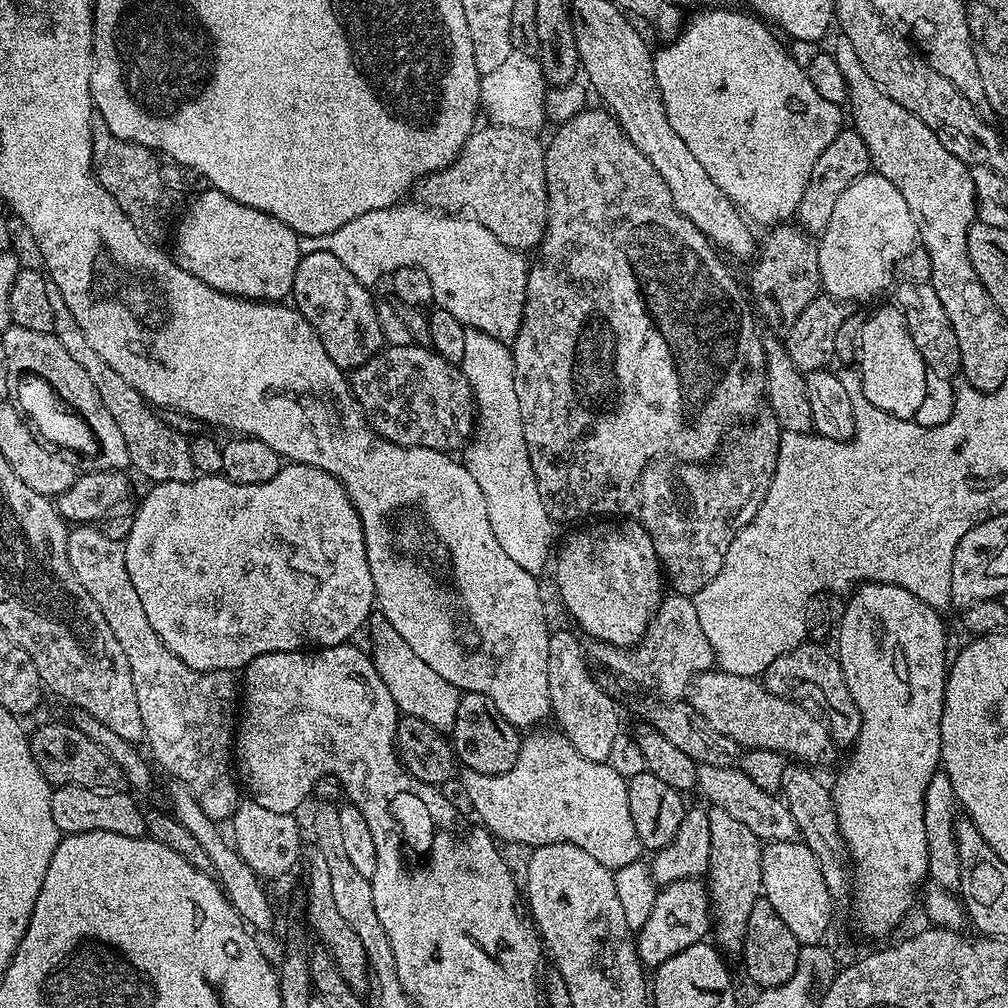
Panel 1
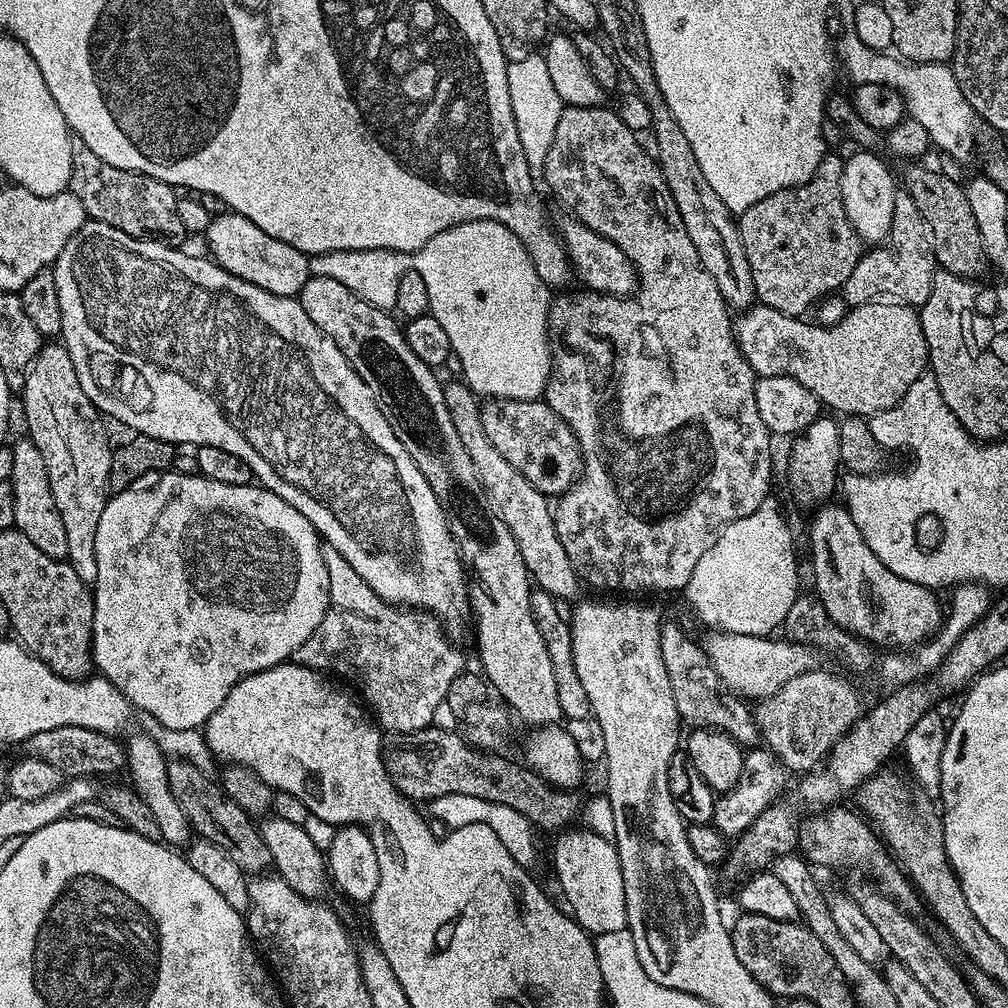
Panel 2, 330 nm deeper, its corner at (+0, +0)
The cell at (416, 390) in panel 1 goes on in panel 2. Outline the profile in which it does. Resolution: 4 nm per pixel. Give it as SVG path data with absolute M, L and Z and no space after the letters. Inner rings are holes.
M488 398L481 403L482 427L494 449L520 471L526 481L533 484L548 498L559 497L571 488L581 467L580 447L576 436L564 419L543 399L498 400Z

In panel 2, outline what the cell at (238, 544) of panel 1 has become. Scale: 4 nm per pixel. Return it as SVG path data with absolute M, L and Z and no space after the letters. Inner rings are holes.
M174 470L163 473L157 480L160 481L153 488L133 486L126 492L109 495L106 506L102 510L102 518L98 518L98 534L94 534L94 554L98 558L98 578L94 585L96 609L92 615L92 662L95 671L103 679L111 682L127 698L133 709L141 708L146 715L153 716L157 720L157 725L163 728L173 728L174 730L199 729L207 724L209 718L214 714L214 710L218 710L222 706L222 702L226 702L226 694L230 694L232 687L240 681L240 677L273 668L275 664L285 663L289 658L295 657L297 650L302 646L302 642L306 642L306 638L310 638L314 634L314 630L318 630L318 626L326 614L329 606L328 599L330 598L330 578L326 570L324 548L322 547L320 534L315 526L302 514L298 514L298 510L294 510L294 506L290 506L282 498L278 498L278 494L274 494L268 488L257 486L255 483L243 484L242 486L222 486L222 482L208 480L205 476L187 476L186 474L178 474Z

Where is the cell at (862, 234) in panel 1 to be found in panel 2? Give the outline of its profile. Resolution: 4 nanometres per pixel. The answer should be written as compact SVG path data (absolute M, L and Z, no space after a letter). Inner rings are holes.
M859 150L853 153L852 157L844 160L844 169L840 179L842 198L846 206L846 214L861 241L865 245L876 246L891 237L894 222L894 198L898 185L883 155Z

